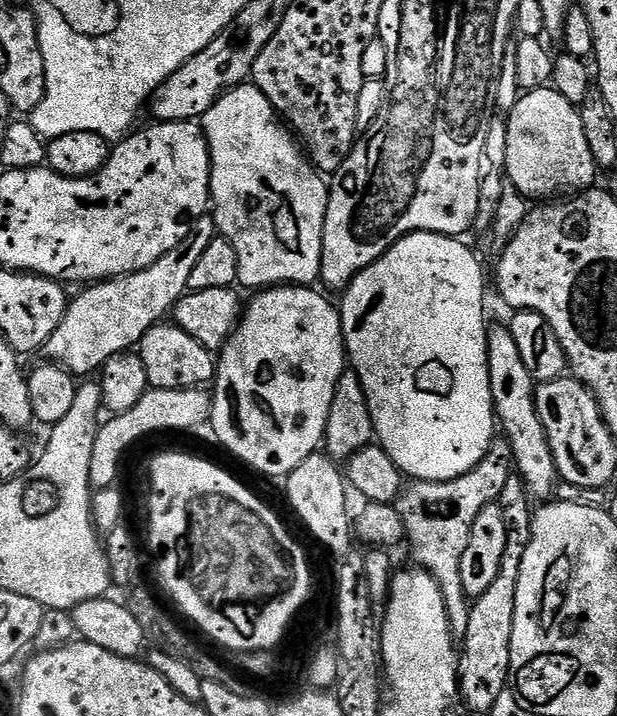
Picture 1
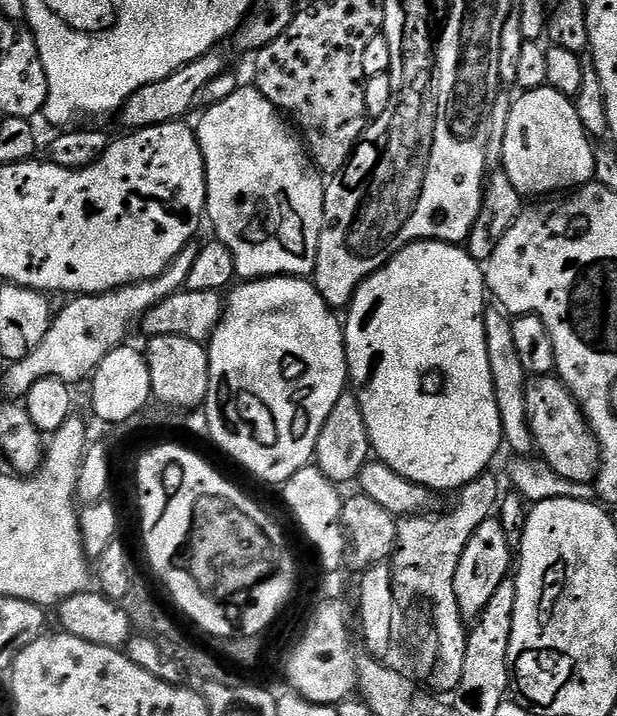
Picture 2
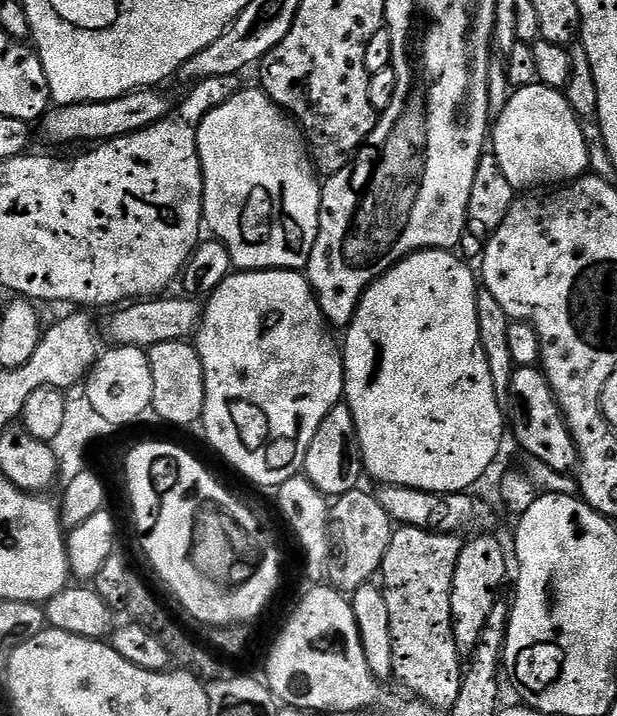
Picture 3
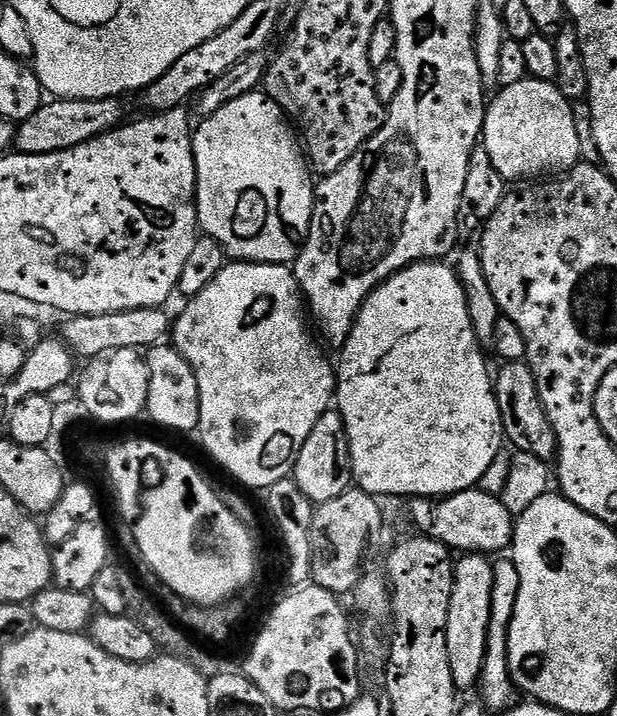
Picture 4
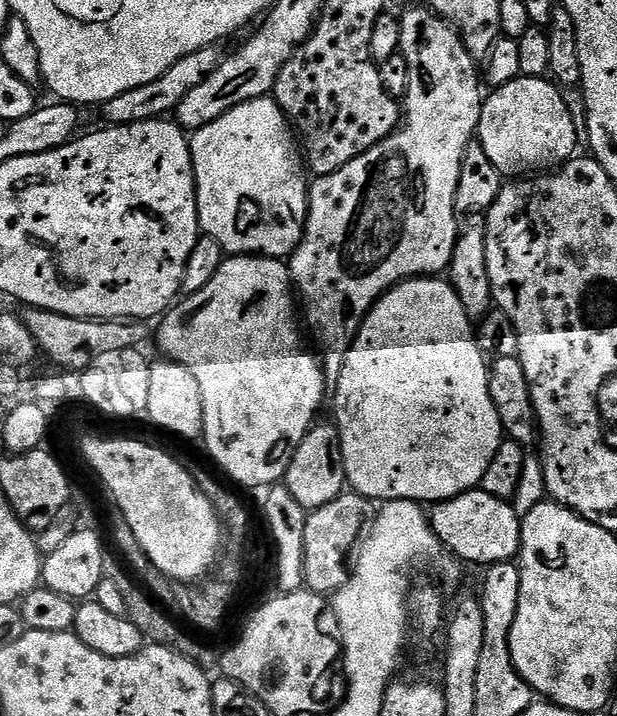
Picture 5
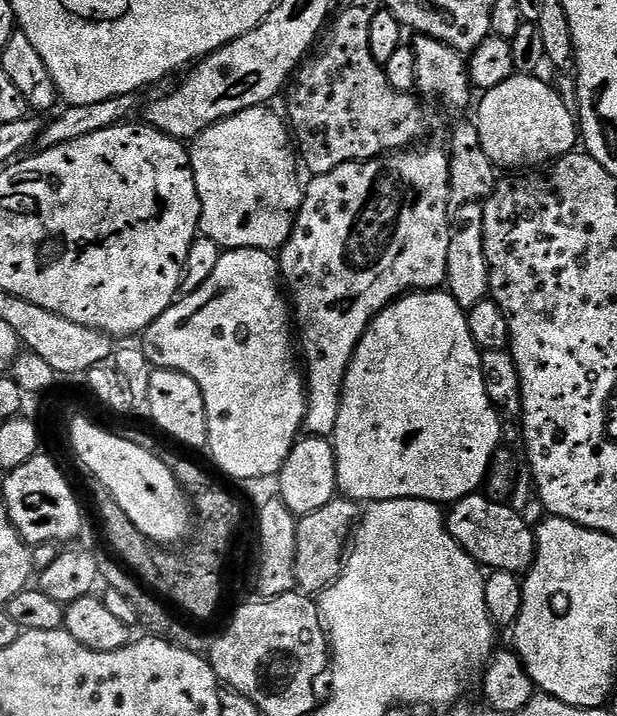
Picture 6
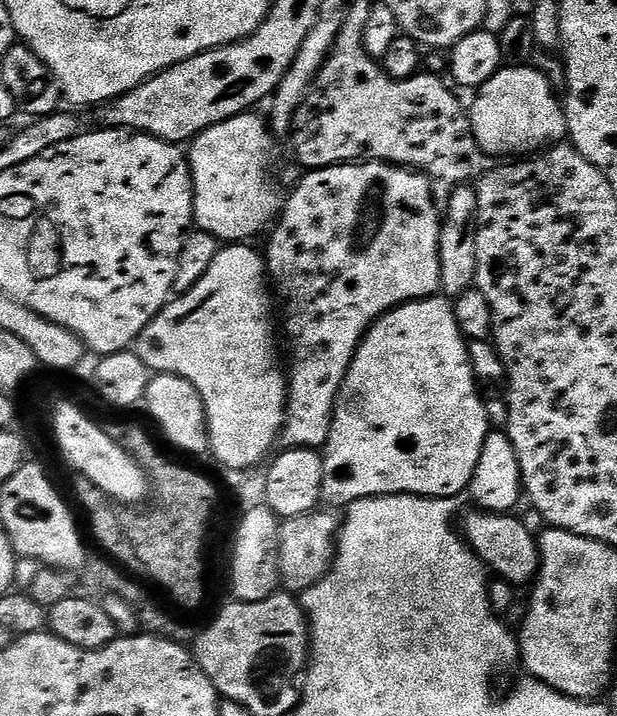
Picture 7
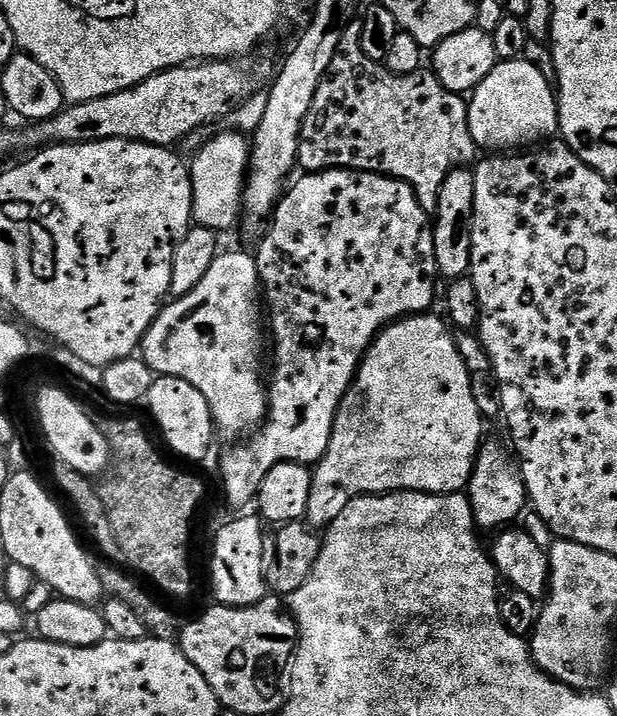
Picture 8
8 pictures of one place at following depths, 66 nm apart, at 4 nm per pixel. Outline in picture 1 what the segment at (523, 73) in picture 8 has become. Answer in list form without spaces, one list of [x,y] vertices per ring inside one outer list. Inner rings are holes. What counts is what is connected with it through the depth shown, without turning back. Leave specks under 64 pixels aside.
[[[549,86],[533,92],[524,92],[514,110],[507,113],[506,119],[506,176],[525,198],[544,202],[549,198],[563,197],[565,194],[579,194],[593,187],[592,179],[598,175],[598,169],[590,154],[590,146],[586,146],[586,133],[582,131],[582,118],[577,105],[566,102],[562,94],[558,94],[555,88]]]

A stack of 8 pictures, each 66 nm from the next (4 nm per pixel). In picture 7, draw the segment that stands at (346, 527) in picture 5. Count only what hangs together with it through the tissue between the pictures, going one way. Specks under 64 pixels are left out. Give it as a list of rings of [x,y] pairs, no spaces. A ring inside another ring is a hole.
[[[317,510],[298,514],[294,518],[284,520],[280,526],[280,551],[278,563],[280,565],[280,582],[288,592],[302,594],[310,590],[332,569],[332,561],[336,559],[336,541],[340,535],[342,523],[335,511]]]

